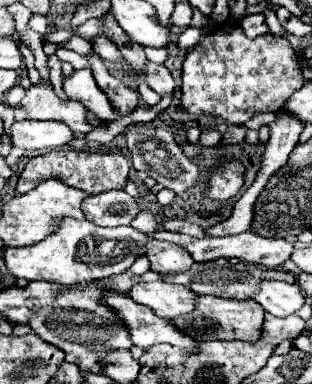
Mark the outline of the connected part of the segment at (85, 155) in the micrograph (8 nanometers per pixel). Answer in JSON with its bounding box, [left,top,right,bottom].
[18,151,128,195]

